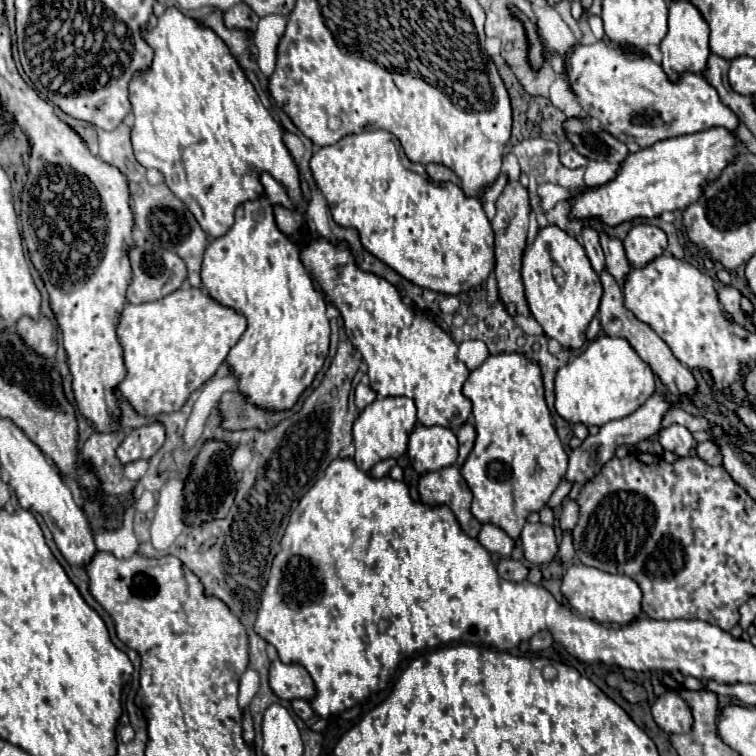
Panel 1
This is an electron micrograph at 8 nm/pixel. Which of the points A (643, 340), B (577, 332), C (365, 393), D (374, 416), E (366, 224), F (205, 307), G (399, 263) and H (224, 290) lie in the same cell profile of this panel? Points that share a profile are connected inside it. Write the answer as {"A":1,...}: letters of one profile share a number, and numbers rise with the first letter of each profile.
{"A":1,"B":2,"C":3,"D":4,"E":5,"F":6,"G":5,"H":7}

